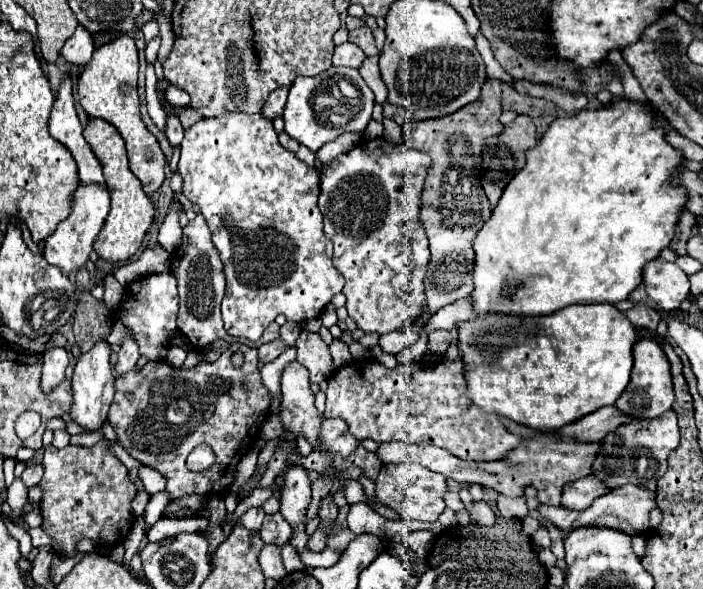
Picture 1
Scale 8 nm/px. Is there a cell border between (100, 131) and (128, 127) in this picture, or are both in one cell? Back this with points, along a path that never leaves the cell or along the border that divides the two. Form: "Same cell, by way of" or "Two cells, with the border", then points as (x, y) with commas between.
Two cells, with the border (89, 119), (105, 120), (120, 132), (125, 142), (130, 170), (142, 183), (142, 190), (149, 195)

